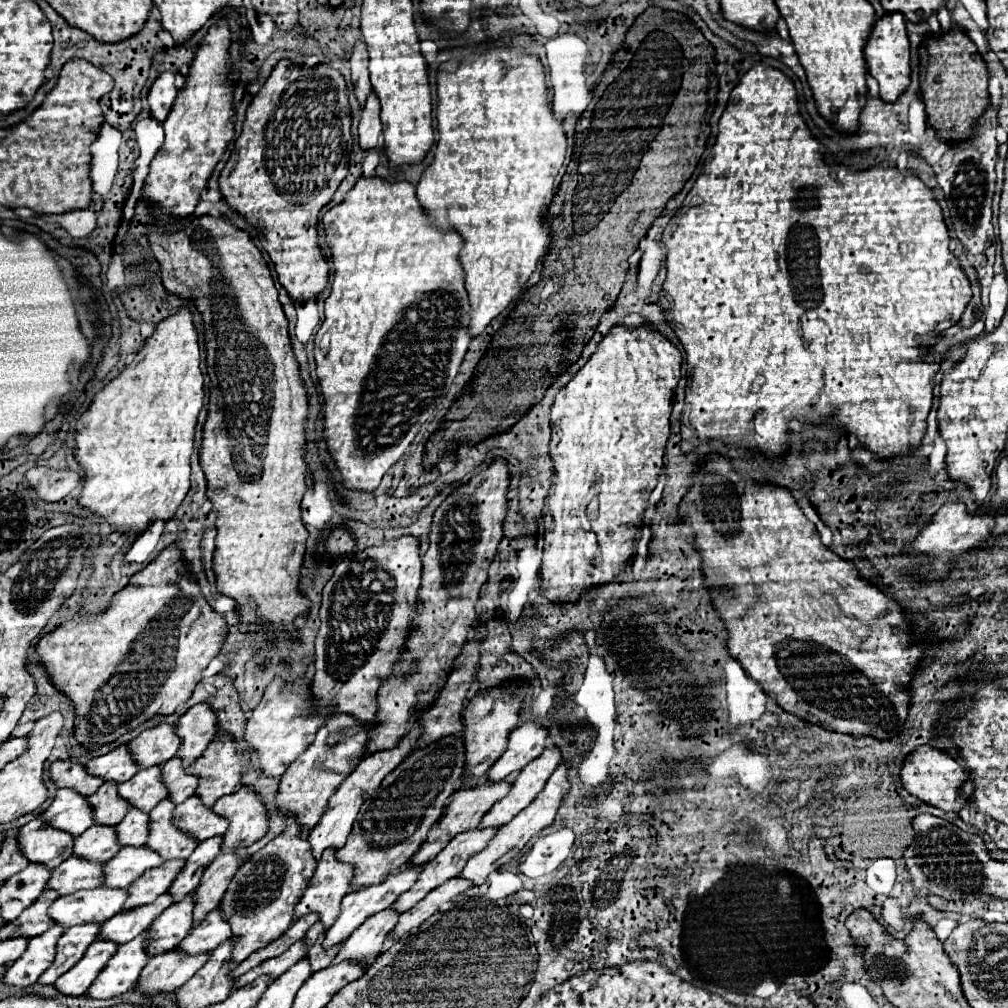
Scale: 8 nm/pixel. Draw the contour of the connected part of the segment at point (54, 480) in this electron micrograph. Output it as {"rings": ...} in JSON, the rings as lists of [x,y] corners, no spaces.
{"rings":[[[31,468],[27,472],[27,480],[31,488],[37,490],[39,498],[45,502],[63,500],[73,488],[81,484],[81,476],[71,470],[55,470],[55,468]]]}

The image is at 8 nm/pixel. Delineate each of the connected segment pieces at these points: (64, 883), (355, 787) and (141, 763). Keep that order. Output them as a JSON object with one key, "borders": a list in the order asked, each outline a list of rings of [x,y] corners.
{"borders":[[[[71,856],[55,868],[55,872],[51,872],[45,890],[55,890],[59,896],[69,896],[77,890],[97,888],[99,868],[103,868],[103,864],[91,864],[89,860],[75,860],[75,856]]],[[[413,728],[405,738],[399,740],[399,744],[397,744],[393,750],[383,750],[383,752],[365,756],[365,758],[357,764],[357,770],[353,770],[351,776],[347,776],[347,780],[343,780],[343,784],[337,788],[337,792],[329,798],[329,806],[327,806],[325,814],[321,816],[319,824],[311,830],[311,834],[309,834],[309,838],[307,838],[309,844],[311,844],[311,852],[313,852],[315,860],[319,860],[321,854],[323,854],[323,850],[327,850],[327,848],[333,848],[333,850],[343,848],[343,844],[345,844],[345,840],[347,840],[347,836],[349,836],[349,832],[351,832],[351,828],[353,828],[353,822],[355,822],[355,818],[357,818],[357,812],[359,812],[361,804],[363,804],[369,796],[375,794],[375,790],[379,788],[381,780],[383,780],[395,766],[399,766],[401,760],[413,750],[415,740],[419,738],[419,734],[421,734],[421,728]]],[[[159,724],[151,730],[141,732],[133,742],[129,742],[129,752],[133,762],[143,770],[157,764],[165,764],[179,750],[179,738],[175,736],[173,724]]]]}

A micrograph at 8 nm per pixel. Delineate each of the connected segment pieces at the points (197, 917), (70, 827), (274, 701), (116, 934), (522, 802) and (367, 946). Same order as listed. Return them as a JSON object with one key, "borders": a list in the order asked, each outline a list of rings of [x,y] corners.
{"borders":[[[[239,848],[239,852],[233,854],[219,854],[203,872],[199,886],[195,888],[193,896],[193,924],[201,924],[205,916],[219,906],[219,900],[223,898],[223,892],[227,890],[227,884],[231,876],[235,876],[241,860],[247,858],[247,848]]],[[[69,788],[57,790],[53,802],[41,812],[39,818],[71,836],[79,836],[89,826],[93,826],[91,808],[87,808],[87,798],[79,796],[77,792],[71,792]]],[[[275,678],[261,704],[251,712],[247,726],[245,726],[245,740],[249,742],[249,748],[257,752],[259,766],[265,776],[281,778],[291,762],[295,762],[307,746],[313,744],[317,730],[321,728],[325,720],[325,710],[313,714],[313,700],[309,696],[309,684],[297,680],[295,684],[283,684],[281,678]]],[[[163,894],[155,902],[143,906],[143,908],[133,908],[131,912],[121,912],[115,914],[107,924],[101,924],[97,940],[111,940],[115,944],[125,944],[145,932],[149,924],[165,910],[171,906],[171,896]]],[[[545,748],[543,754],[535,762],[527,764],[527,768],[523,768],[523,772],[519,772],[519,776],[511,784],[509,794],[503,800],[499,800],[483,816],[483,820],[477,828],[479,830],[497,828],[497,826],[503,826],[509,820],[513,820],[523,808],[527,808],[537,798],[537,794],[543,790],[549,776],[555,772],[559,760],[561,760],[561,752],[557,748]]],[[[393,908],[371,916],[371,920],[367,920],[367,924],[363,924],[363,928],[357,928],[341,944],[337,956],[331,964],[339,964],[341,960],[353,960],[353,962],[371,966],[373,960],[383,952],[385,936],[395,928],[397,916],[399,914],[393,912]]]]}

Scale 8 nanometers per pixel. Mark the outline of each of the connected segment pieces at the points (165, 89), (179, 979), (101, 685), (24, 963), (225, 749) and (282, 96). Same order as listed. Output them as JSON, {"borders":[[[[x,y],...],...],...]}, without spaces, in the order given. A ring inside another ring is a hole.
{"borders":[[[[163,72],[155,80],[155,84],[151,86],[147,100],[149,100],[149,106],[151,106],[151,116],[157,122],[163,122],[167,118],[167,114],[171,112],[171,106],[173,106],[175,96],[177,96],[177,88],[173,86],[173,82],[175,82],[175,74]]],[[[179,950],[155,956],[145,964],[143,972],[139,974],[135,990],[139,990],[143,996],[171,994],[179,990],[207,962],[207,956],[209,954],[187,956]]],[[[167,546],[113,596],[111,606],[101,616],[75,616],[71,622],[45,634],[37,644],[37,654],[41,666],[47,670],[49,682],[75,706],[73,736],[77,744],[91,752],[91,748],[115,742],[145,720],[157,714],[173,714],[177,706],[185,704],[191,698],[195,684],[201,680],[201,672],[219,654],[223,640],[223,616],[203,598],[179,548]]],[[[57,924],[51,926],[47,932],[35,936],[35,940],[29,940],[27,950],[19,956],[19,960],[15,960],[5,976],[3,982],[5,984],[13,984],[19,988],[27,988],[31,984],[37,982],[37,978],[51,966],[53,958],[55,958],[55,944],[59,940],[59,936],[63,934],[65,928],[59,928]]],[[[217,736],[205,752],[195,760],[187,772],[199,778],[195,796],[199,796],[205,808],[211,808],[221,796],[231,794],[243,776],[247,752],[239,750],[239,744],[231,736]]],[[[281,60],[271,72],[269,80],[259,90],[259,94],[253,98],[251,106],[247,108],[243,132],[237,138],[235,150],[219,176],[219,188],[229,208],[241,214],[243,218],[253,221],[253,226],[257,228],[265,226],[267,230],[263,228],[261,234],[263,232],[279,234],[281,238],[285,234],[287,242],[291,236],[293,242],[317,242],[319,210],[331,202],[341,180],[347,176],[347,166],[353,146],[349,112],[351,110],[347,102],[347,86],[337,70],[329,66],[313,66],[313,68],[289,66],[287,60]]]]}

